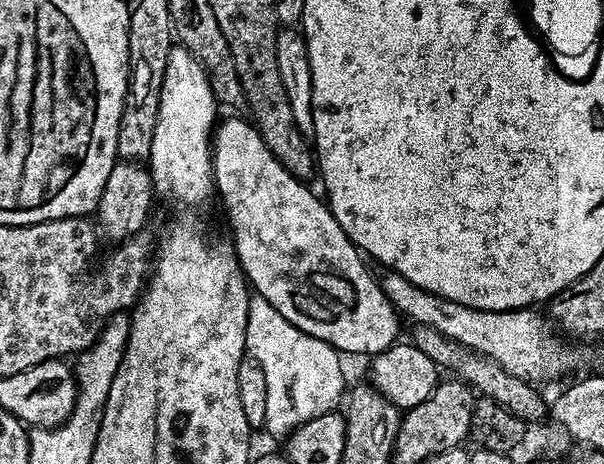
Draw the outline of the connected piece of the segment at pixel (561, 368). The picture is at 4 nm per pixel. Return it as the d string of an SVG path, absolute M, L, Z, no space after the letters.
M385 270L382 286L392 306L405 320L413 319L413 324L430 329L438 329L446 337L474 349L487 359L493 359L502 369L514 373L514 377L526 379L533 385L541 385L547 379L560 379L571 371L576 371L583 361L579 342L565 337L547 318L543 319L536 309L518 311L487 311L458 305L446 297L424 291L418 285L406 281L397 271Z

